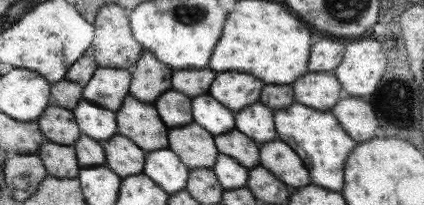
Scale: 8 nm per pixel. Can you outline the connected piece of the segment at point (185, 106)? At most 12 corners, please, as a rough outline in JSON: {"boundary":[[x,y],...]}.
{"boundary":[[174,90],[157,98],[168,129],[191,122],[191,100]]}

